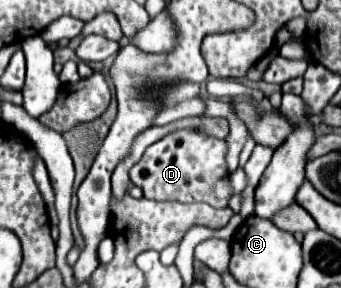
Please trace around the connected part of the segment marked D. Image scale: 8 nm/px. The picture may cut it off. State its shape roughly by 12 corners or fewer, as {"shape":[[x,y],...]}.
{"shape":[[175,130],[129,170],[149,200],[233,196],[225,140]]}

